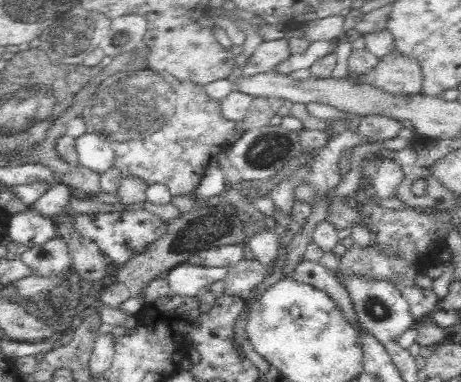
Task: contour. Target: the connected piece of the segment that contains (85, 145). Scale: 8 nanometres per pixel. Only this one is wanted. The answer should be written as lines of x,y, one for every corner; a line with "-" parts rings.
87,131
75,138
74,148
78,165
84,169
101,174
114,166
114,152
98,134

